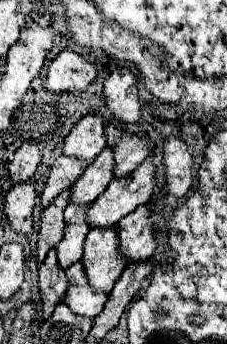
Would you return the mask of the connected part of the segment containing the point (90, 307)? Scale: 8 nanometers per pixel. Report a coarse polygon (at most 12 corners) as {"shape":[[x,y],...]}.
{"shape":[[73,263],[67,303],[91,319],[103,311],[109,293],[91,287],[85,265]]}

